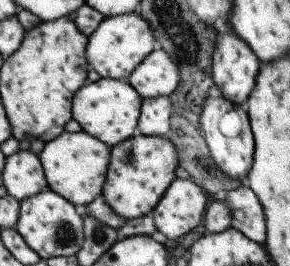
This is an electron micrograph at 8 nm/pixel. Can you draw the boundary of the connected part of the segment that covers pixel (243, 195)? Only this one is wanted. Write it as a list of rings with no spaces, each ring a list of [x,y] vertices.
[[[246,184],[223,195],[232,210],[231,226],[262,246],[266,243],[266,220],[256,194]]]

